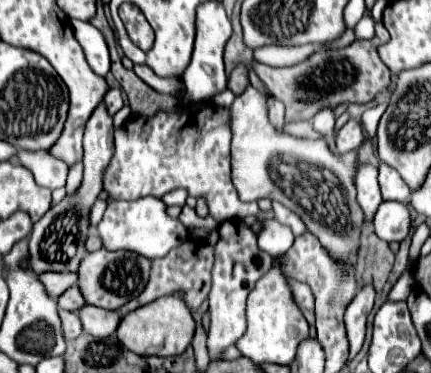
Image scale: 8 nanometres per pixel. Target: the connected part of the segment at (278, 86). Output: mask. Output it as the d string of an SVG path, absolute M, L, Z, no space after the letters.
M376 23L376 35L374 35L372 39L358 39L358 41L354 41L352 45L342 47L342 49L326 49L324 45L318 45L316 51L314 51L306 61L296 63L296 65L292 65L292 67L270 67L270 65L264 65L264 63L260 63L260 61L256 61L256 59L252 59L250 65L238 63L238 65L232 69L230 77L228 77L228 89L230 89L234 95L242 93L242 91L248 87L248 73L254 71L254 73L264 81L264 85L270 89L270 93L272 93L278 101L284 103L284 107L286 107L286 121L288 121L288 123L294 123L294 121L308 121L308 119L312 119L318 111L322 111L324 107L334 109L334 107L338 107L338 105L342 105L342 103L344 103L344 105L350 105L350 103L368 103L368 101L372 101L378 93L382 93L382 91L388 87L390 79L392 79L388 67L380 61L380 57L376 57L376 45L382 45L384 41L388 41L388 37L390 37L390 35L388 35L386 27L384 27L382 23Z

